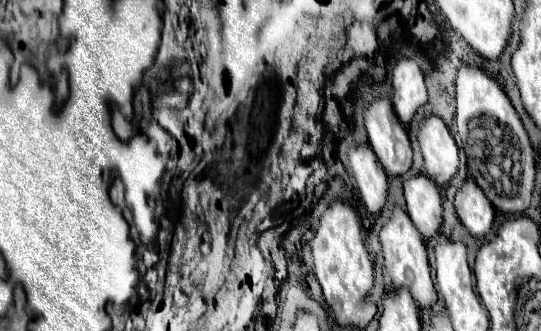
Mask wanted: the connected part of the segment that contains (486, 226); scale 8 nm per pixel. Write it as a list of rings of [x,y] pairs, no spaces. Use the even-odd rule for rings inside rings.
[[[467,179],[457,191],[455,209],[461,223],[473,237],[483,237],[489,233],[495,219],[495,209],[471,179]]]

